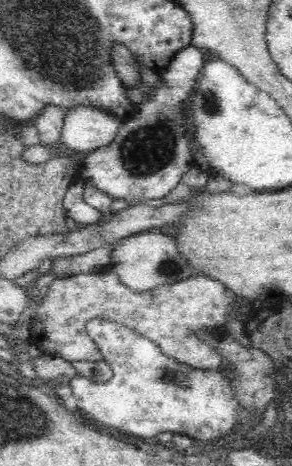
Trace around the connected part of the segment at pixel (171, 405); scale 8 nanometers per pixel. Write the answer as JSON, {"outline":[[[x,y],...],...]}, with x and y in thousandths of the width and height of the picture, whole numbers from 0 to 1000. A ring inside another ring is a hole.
{"outline":[[[318,682],[295,691],[291,710],[336,742],[349,773],[377,783],[387,807],[363,820],[322,820],[271,798],[260,807],[240,809],[236,828],[250,841],[257,878],[291,884],[349,910],[490,940],[527,942],[548,927],[603,927],[675,948],[726,944],[795,925],[812,906],[812,891],[829,878],[798,854],[798,837],[760,788],[692,794],[603,777],[592,768],[575,768],[521,730],[473,719],[408,691]]]}

